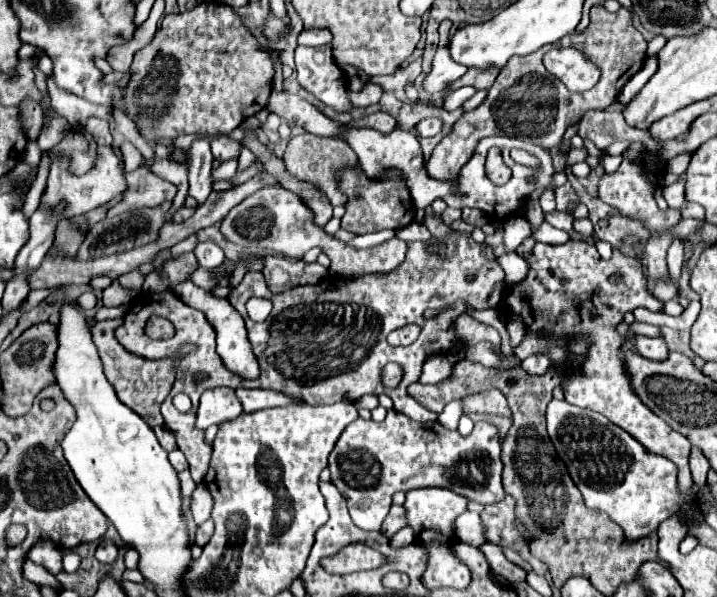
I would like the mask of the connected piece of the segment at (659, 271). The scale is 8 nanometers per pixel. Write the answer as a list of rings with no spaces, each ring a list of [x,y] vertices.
[[[633,142],[623,154],[623,162],[615,174],[605,174],[599,180],[599,198],[613,206],[621,216],[633,218],[643,222],[643,226],[649,230],[649,240],[643,250],[643,266],[647,276],[647,286],[653,290],[659,282],[665,282],[669,278],[667,270],[667,250],[673,244],[671,228],[681,220],[679,210],[661,210],[655,202],[655,188],[659,188],[659,176],[665,172],[665,162],[659,152],[651,152],[645,148],[643,142]]]

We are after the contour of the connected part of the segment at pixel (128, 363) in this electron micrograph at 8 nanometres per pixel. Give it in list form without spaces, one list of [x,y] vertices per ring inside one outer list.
[[[121,318],[117,320],[105,320],[105,322],[97,322],[91,326],[91,334],[93,334],[93,342],[97,344],[99,356],[103,360],[103,368],[105,374],[111,374],[111,386],[117,392],[117,398],[129,406],[131,410],[135,410],[151,428],[161,426],[163,424],[163,416],[159,412],[161,402],[165,400],[165,396],[171,392],[173,382],[175,382],[175,370],[177,370],[177,358],[159,358],[159,360],[145,360],[141,356],[131,354],[129,350],[125,350],[117,338],[115,338],[115,326],[121,322]]]

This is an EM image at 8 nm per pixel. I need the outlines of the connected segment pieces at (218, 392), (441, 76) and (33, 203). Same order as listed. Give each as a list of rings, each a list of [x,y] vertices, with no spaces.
[[[225,386],[209,388],[203,392],[199,400],[195,426],[199,430],[205,430],[211,424],[223,424],[227,420],[235,420],[242,412],[241,402],[233,388]]]
[[[445,19],[439,26],[439,50],[433,58],[433,68],[431,72],[425,76],[423,80],[423,88],[427,94],[437,94],[441,90],[445,90],[453,80],[457,80],[459,76],[463,76],[467,72],[467,68],[461,68],[461,64],[453,64],[449,52],[447,52],[447,44],[449,44],[449,33],[452,22]]]
[[[43,152],[43,154],[41,154],[41,160],[38,165],[36,179],[32,183],[32,186],[27,193],[23,205],[23,213],[28,220],[39,206],[41,196],[46,188],[50,164],[51,160],[49,160],[47,152]]]

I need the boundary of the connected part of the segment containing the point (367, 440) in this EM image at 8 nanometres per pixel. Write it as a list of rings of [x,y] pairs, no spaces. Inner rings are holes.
[[[389,410],[383,422],[357,418],[339,436],[329,454],[331,482],[345,496],[349,514],[361,530],[381,530],[395,492],[441,486],[467,500],[491,504],[503,498],[501,458],[497,428],[485,422],[475,424],[469,436],[445,430],[439,422],[415,422],[405,414]]]

